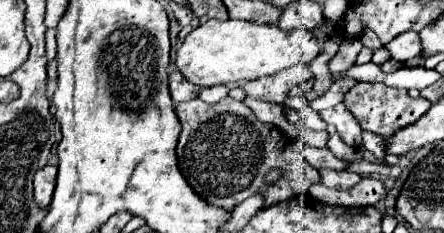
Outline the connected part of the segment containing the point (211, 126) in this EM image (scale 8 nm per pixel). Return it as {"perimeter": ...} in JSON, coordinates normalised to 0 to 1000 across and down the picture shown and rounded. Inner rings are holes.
{"perimeter":[[[435,421],[394,455],[403,524],[412,541],[399,609],[403,730],[426,798],[462,850],[475,884],[493,884],[525,910],[534,876],[570,833],[597,833],[597,884],[615,884],[651,858],[655,841],[691,824],[718,781],[718,738],[700,738],[700,781],[651,781],[655,738],[633,738],[619,781],[601,781],[601,747],[619,721],[597,721],[597,592],[615,601],[628,558],[610,532],[592,532],[574,489],[529,421],[507,421],[493,446],[462,446],[453,421]],[[606,549],[606,558],[601,558]]]}

